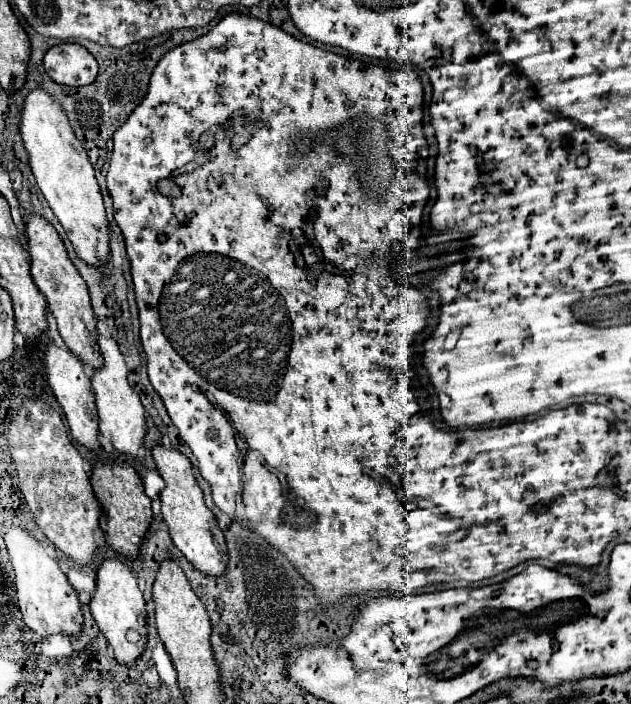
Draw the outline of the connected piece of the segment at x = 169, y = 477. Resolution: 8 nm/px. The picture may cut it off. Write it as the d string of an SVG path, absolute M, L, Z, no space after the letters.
M162 445L154 447L152 457L158 465L162 479L166 481L166 489L160 495L162 519L168 525L168 531L170 531L174 545L200 573L216 575L216 577L224 575L226 565L228 565L228 547L226 547L224 535L216 523L216 517L212 515L212 511L204 503L204 495L202 495L202 489L194 477L190 459L186 455L182 455L180 451L166 449Z

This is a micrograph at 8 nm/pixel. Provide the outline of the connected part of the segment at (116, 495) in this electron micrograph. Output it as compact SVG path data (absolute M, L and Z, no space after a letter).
M98 463L92 471L92 487L94 487L96 499L102 505L100 529L106 535L106 543L116 553L136 559L140 553L142 537L152 523L152 501L144 493L144 485L142 485L138 473L130 465L122 465L122 463L102 465L102 463Z

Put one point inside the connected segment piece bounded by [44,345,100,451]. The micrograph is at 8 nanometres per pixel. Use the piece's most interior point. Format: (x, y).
(69, 378)

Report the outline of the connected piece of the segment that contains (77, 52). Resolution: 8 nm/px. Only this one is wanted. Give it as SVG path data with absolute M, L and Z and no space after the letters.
M60 43L44 55L48 77L60 85L90 85L98 75L98 63L92 53L78 43Z

